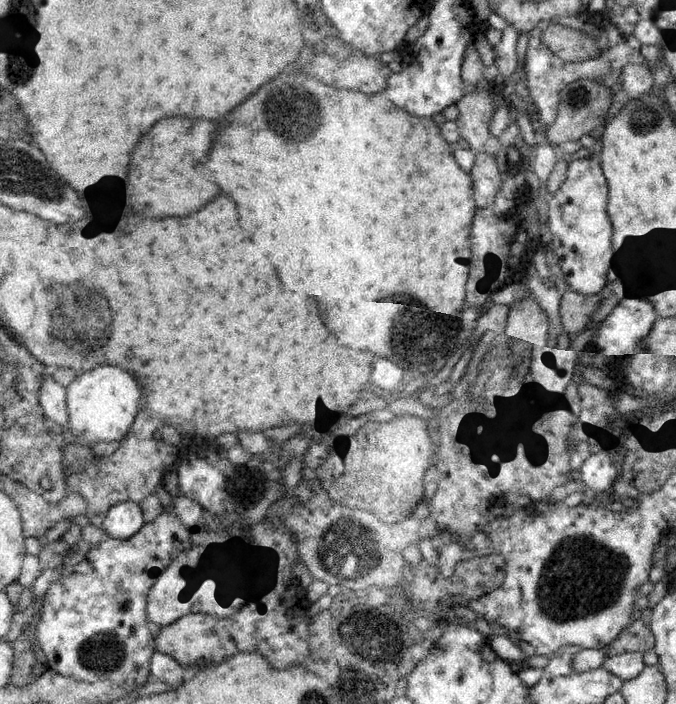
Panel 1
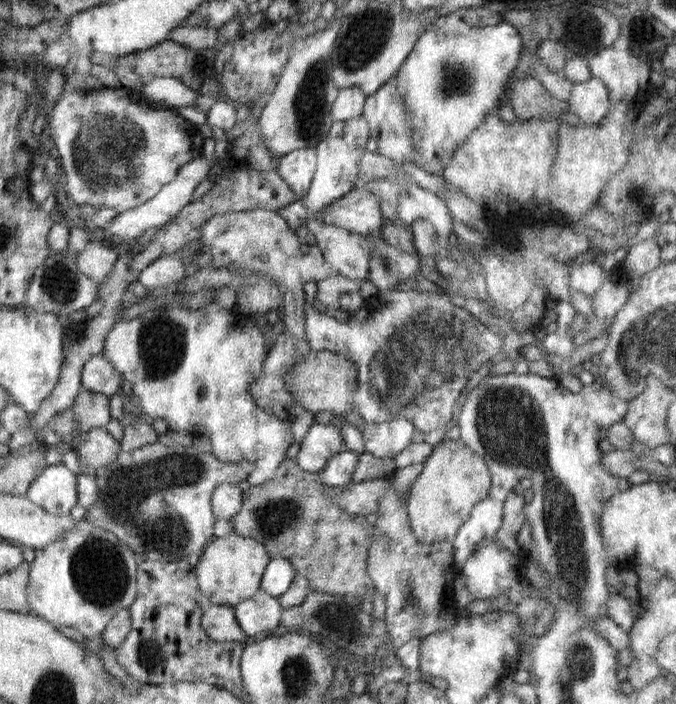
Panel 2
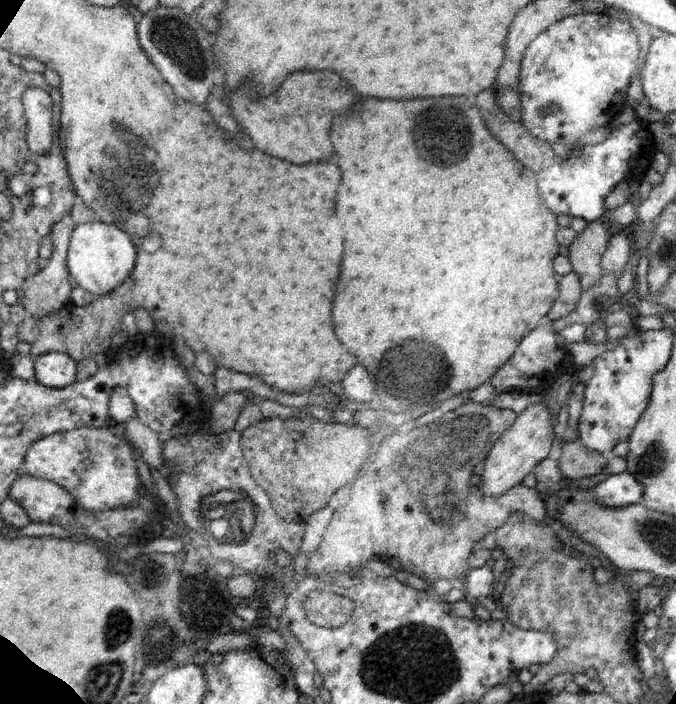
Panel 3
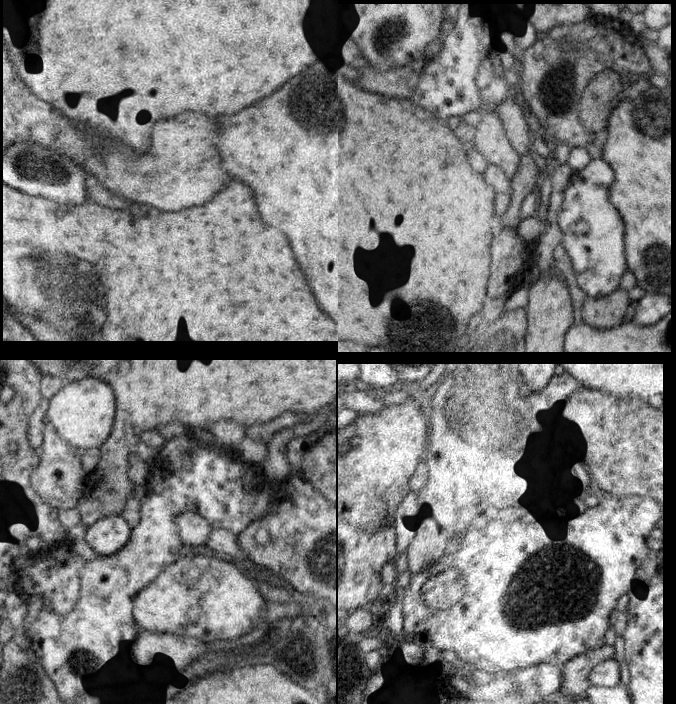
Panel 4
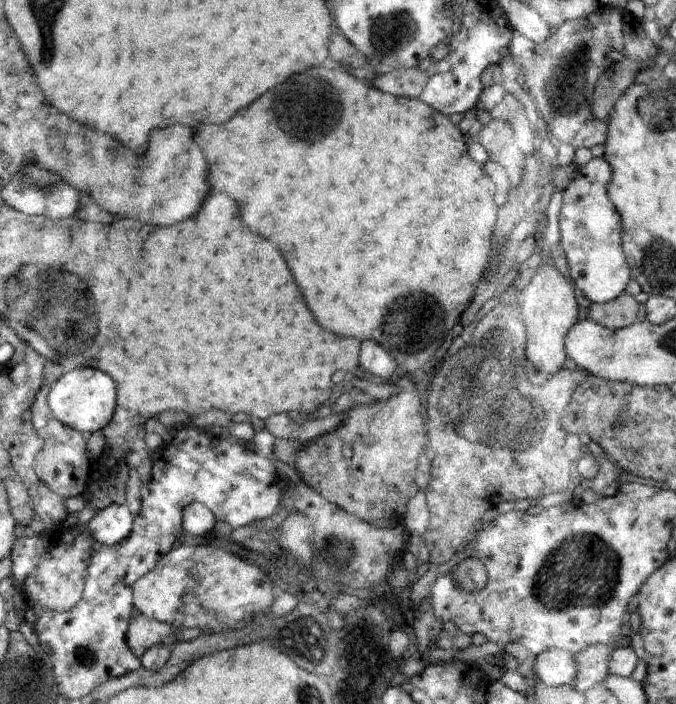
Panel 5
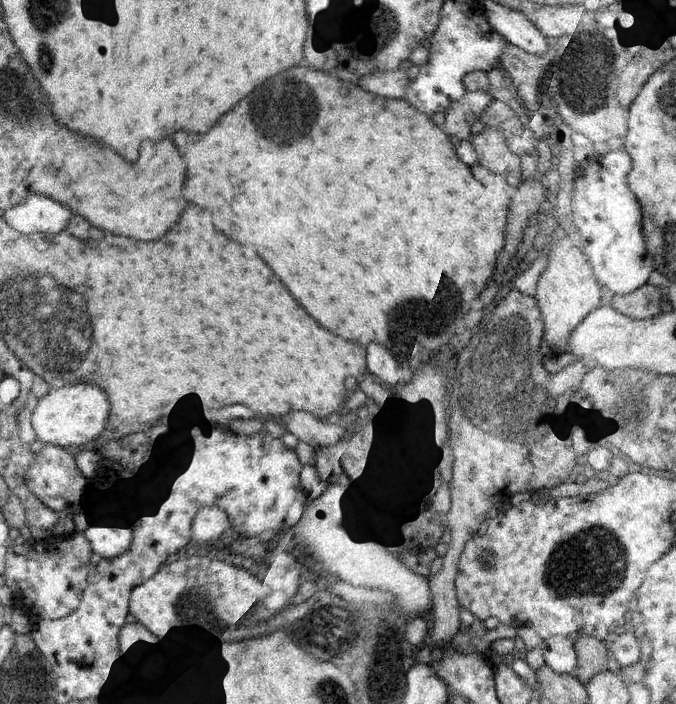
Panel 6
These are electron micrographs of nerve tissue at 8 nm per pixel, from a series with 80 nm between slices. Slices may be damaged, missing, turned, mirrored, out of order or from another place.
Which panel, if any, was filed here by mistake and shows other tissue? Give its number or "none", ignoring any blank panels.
2

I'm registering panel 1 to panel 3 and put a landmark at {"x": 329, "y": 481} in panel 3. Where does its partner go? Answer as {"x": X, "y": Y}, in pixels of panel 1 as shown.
{"x": 416, "y": 467}

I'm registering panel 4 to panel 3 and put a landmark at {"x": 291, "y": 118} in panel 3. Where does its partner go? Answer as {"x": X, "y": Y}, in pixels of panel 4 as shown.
{"x": 179, "y": 168}

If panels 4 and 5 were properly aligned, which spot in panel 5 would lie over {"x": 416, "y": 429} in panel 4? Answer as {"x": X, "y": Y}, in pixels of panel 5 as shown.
{"x": 411, "y": 427}

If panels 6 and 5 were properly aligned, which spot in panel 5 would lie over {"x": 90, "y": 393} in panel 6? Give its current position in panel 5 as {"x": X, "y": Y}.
{"x": 100, "y": 377}

